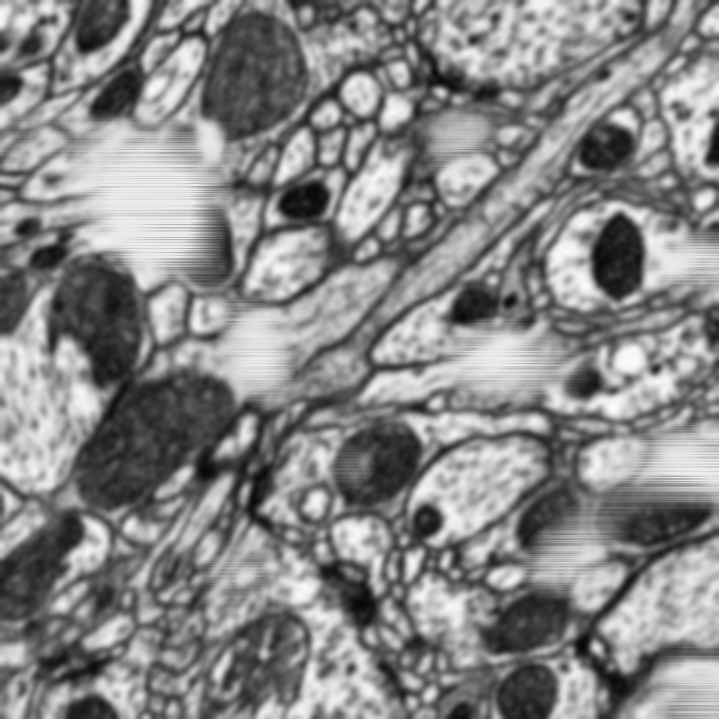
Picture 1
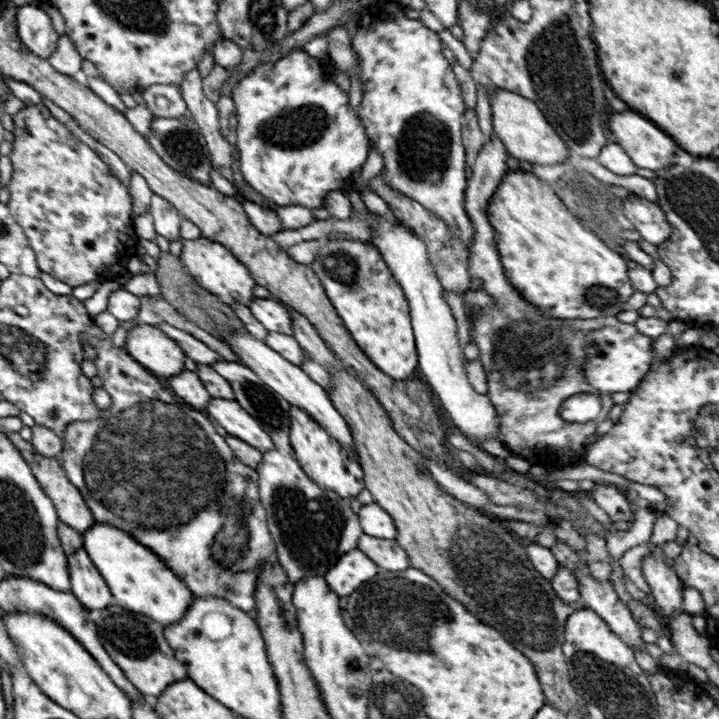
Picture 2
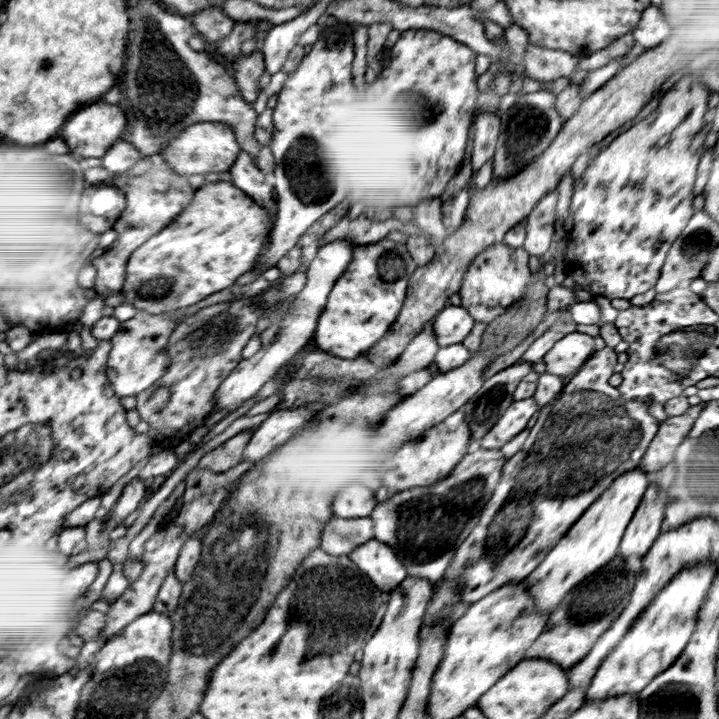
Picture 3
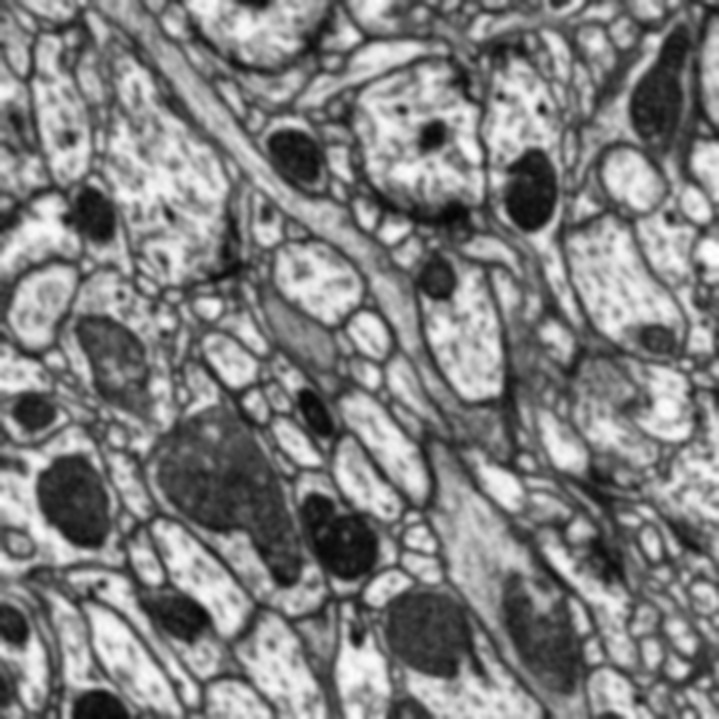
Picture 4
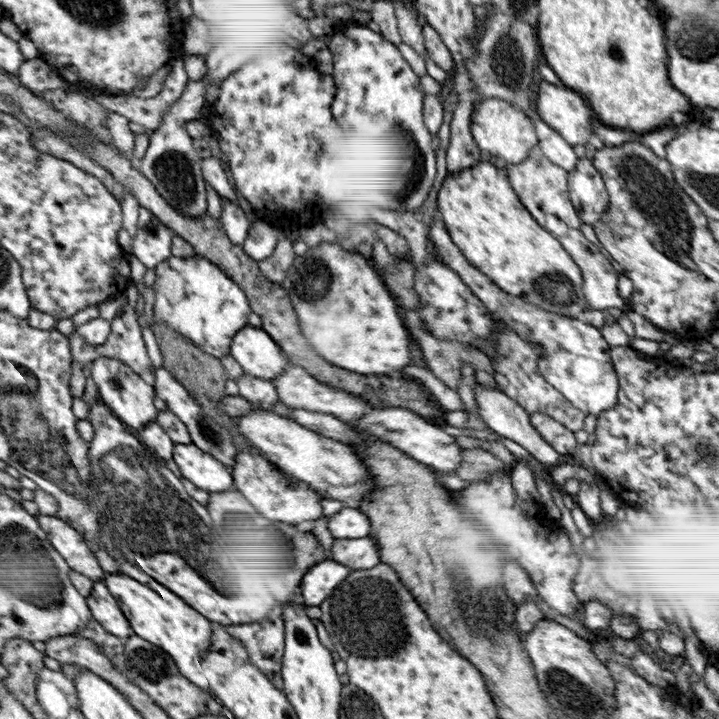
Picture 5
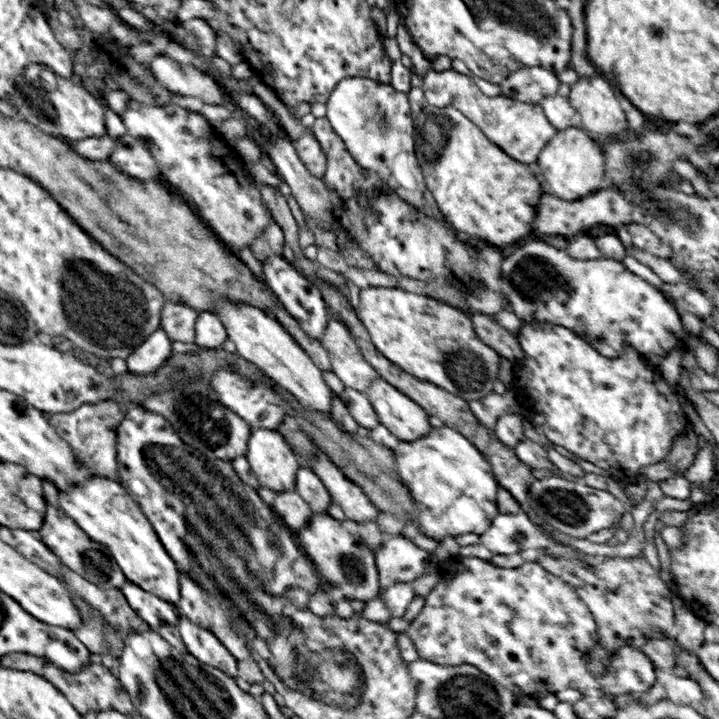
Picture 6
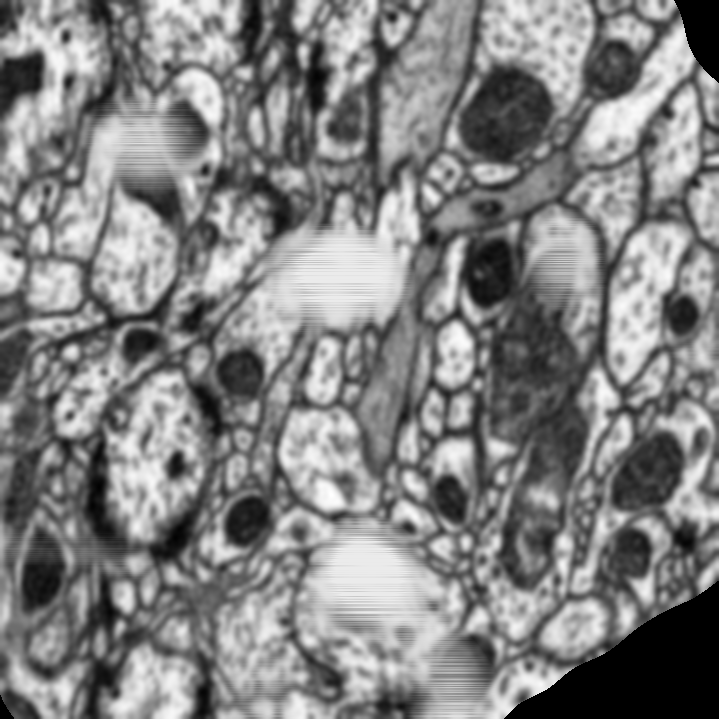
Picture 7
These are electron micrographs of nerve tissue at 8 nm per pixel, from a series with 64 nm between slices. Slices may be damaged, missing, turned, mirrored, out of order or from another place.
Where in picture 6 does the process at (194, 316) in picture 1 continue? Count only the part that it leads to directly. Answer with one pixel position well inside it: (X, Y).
(210, 333)

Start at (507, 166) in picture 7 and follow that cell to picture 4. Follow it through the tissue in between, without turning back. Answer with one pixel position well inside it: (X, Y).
(380, 592)

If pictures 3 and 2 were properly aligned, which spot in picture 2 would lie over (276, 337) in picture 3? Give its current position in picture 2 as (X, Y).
(457, 368)

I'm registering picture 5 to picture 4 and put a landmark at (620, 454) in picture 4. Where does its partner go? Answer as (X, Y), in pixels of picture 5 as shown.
(552, 419)

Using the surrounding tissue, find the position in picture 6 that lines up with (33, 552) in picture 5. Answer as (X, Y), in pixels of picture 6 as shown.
(202, 685)

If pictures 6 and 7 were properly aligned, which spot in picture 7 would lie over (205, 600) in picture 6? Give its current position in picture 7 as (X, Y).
(589, 409)

